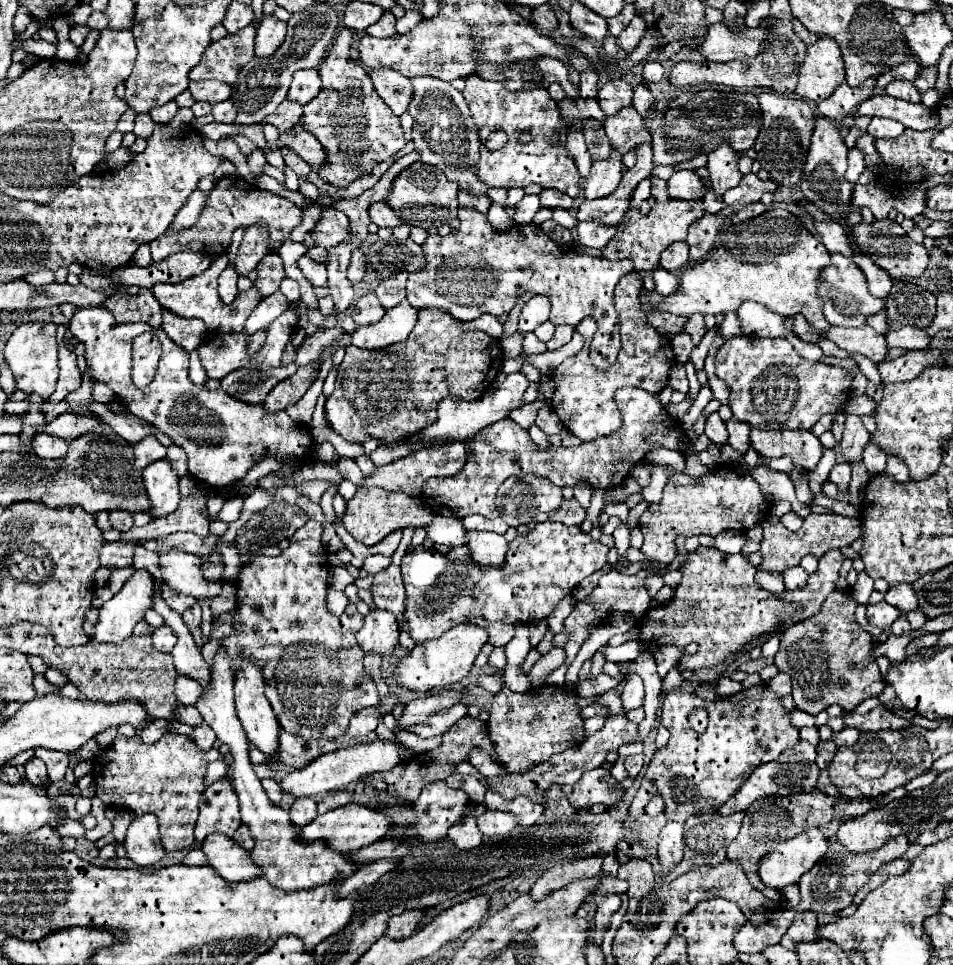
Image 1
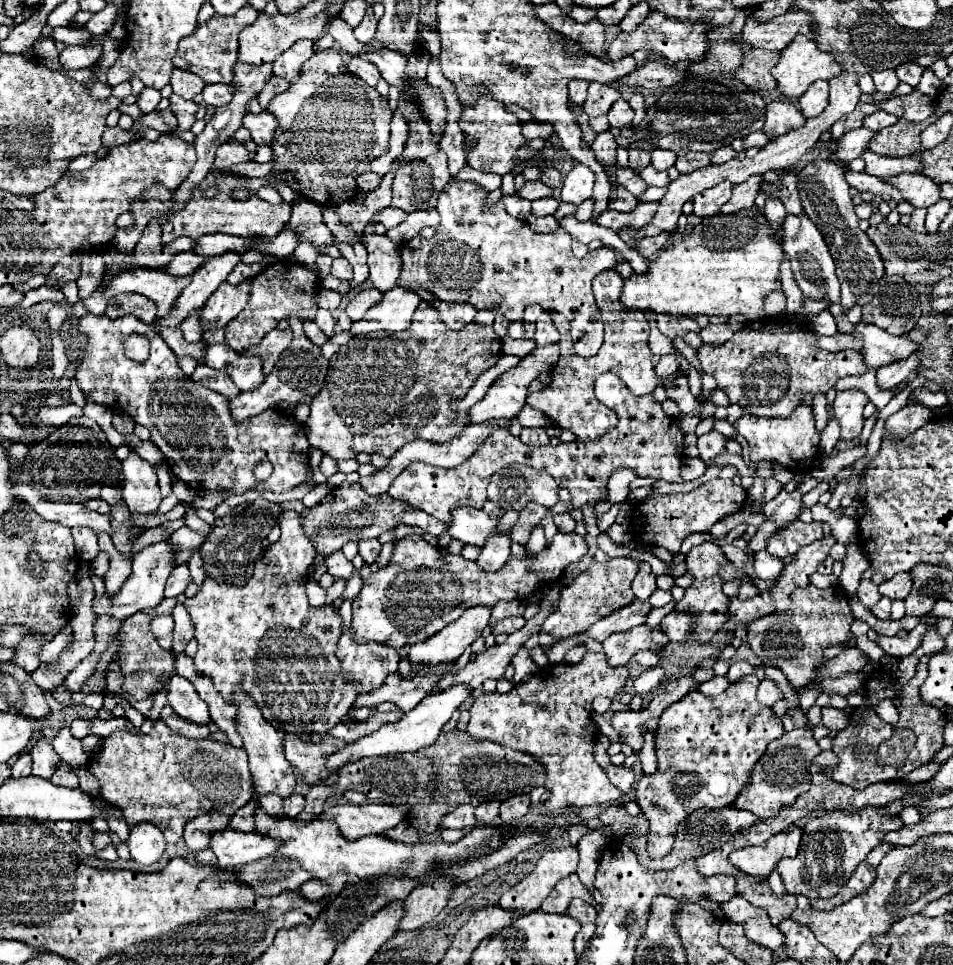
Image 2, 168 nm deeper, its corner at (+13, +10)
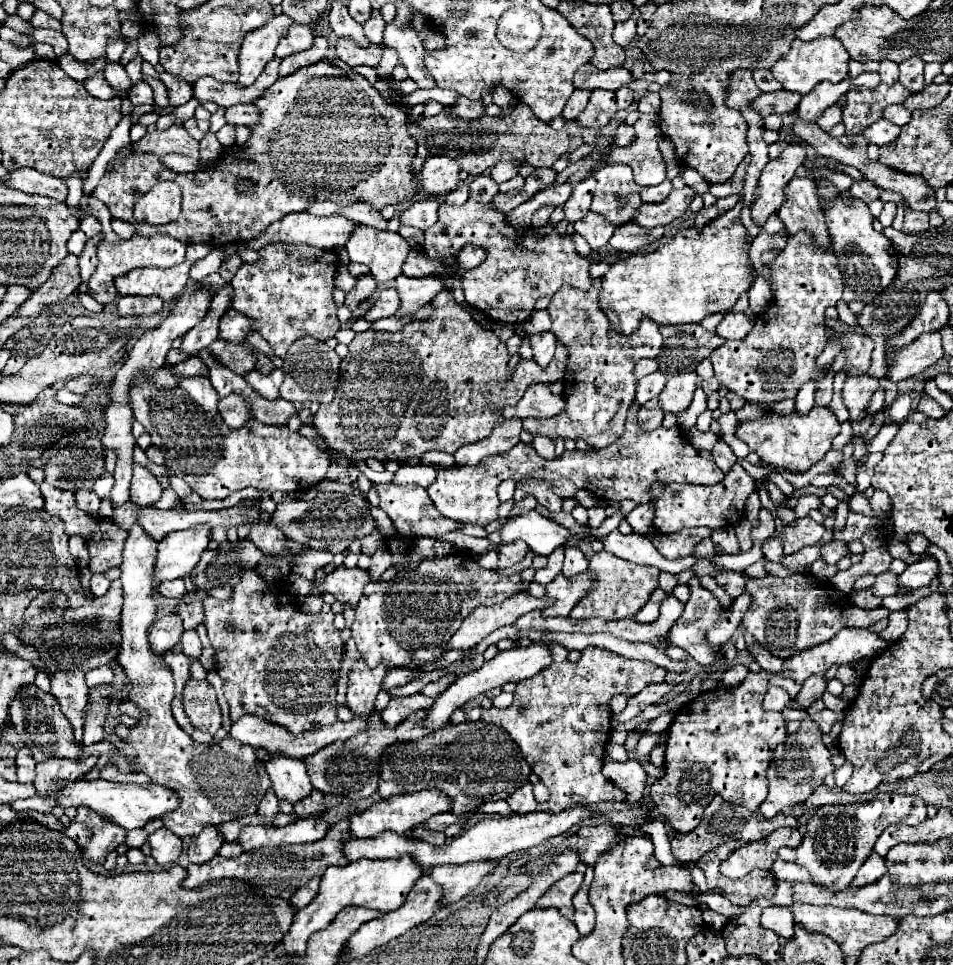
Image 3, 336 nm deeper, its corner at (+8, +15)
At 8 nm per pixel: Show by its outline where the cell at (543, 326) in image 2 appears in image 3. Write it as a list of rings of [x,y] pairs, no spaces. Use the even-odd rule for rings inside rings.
[[[545,331],[545,333],[535,333],[531,335],[531,345],[533,345],[533,359],[539,367],[547,367],[549,361],[553,359],[555,353],[555,345],[557,345],[557,337],[553,331]]]

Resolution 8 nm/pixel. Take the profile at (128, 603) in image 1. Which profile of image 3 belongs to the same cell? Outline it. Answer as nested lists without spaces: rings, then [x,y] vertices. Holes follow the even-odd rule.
[[[199,525],[185,531],[175,531],[165,535],[159,541],[157,563],[153,573],[153,585],[161,585],[163,581],[173,581],[179,577],[187,577],[193,565],[199,561],[201,553],[209,543],[209,527]]]

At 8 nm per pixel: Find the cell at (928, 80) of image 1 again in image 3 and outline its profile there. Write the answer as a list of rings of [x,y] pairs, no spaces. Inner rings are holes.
[[[909,57],[905,59],[903,63],[899,63],[899,81],[911,89],[911,91],[921,91],[925,87],[925,81],[923,81],[923,67],[925,63],[917,57]]]

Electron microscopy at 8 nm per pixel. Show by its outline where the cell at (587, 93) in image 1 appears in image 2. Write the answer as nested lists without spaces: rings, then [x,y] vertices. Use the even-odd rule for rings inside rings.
[[[572,80],[568,84],[568,92],[570,92],[570,100],[578,106],[584,104],[584,98],[586,98],[586,90],[588,90],[588,82],[586,80]]]

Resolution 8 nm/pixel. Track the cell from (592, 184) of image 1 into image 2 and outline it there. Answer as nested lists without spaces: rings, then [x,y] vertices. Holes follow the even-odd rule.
[[[574,164],[572,172],[566,176],[564,186],[562,186],[562,202],[570,202],[578,206],[584,200],[588,200],[592,196],[594,180],[596,176],[588,166]]]

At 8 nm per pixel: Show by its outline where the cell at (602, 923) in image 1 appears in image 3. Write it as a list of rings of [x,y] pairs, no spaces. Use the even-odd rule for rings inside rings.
[[[569,873],[567,877],[563,877],[561,881],[557,881],[557,885],[553,885],[553,889],[549,889],[539,901],[537,907],[557,907],[561,914],[569,920],[573,920],[575,913],[573,909],[573,895],[579,891],[583,883],[583,873]]]

